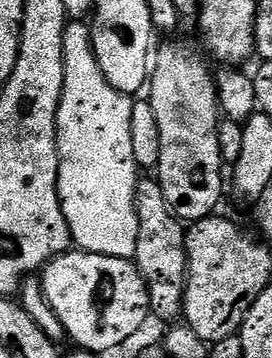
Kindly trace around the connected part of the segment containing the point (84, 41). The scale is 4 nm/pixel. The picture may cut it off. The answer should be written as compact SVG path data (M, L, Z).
M86 21L66 23L63 50L64 90L57 111L57 193L63 218L67 218L72 243L80 251L132 261L139 238L139 218L135 210L139 169L135 162L135 149L131 146L131 114L135 100L132 95L114 90L103 77L94 56L92 29Z

